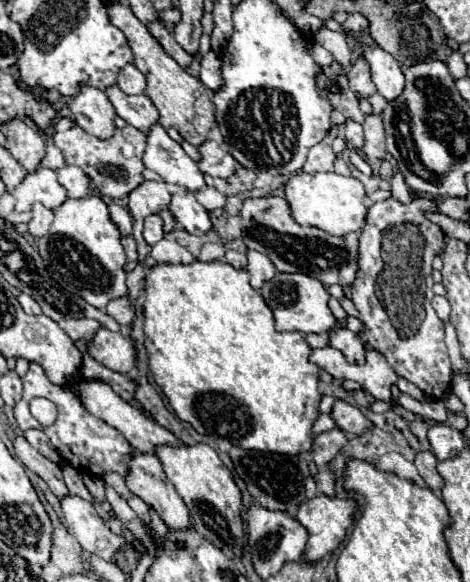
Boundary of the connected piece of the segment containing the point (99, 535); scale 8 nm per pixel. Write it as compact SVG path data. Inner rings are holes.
M68 494L60 498L60 506L66 520L66 528L78 540L78 544L100 558L114 562L116 552L126 546L126 540L108 530L92 504L88 500L82 500L80 496Z

